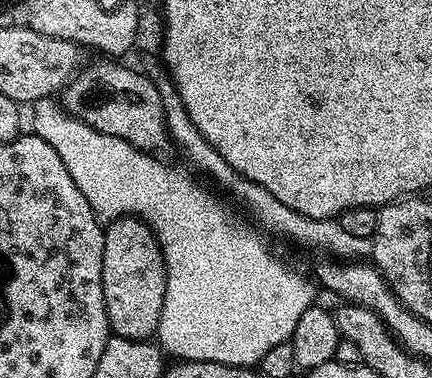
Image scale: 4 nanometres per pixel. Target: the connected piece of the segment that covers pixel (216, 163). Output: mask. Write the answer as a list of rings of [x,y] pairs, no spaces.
[[[163,74],[163,77],[158,77],[157,83],[163,109],[165,110],[167,131],[170,139],[174,143],[176,140],[181,147],[187,148],[188,158],[201,171],[208,172],[215,180],[220,180],[237,199],[244,200],[251,207],[252,214],[269,231],[284,232],[289,239],[296,240],[297,243],[304,244],[307,248],[320,248],[323,254],[331,258],[342,258],[347,262],[363,262],[370,257],[371,240],[356,238],[355,235],[349,234],[341,227],[338,219],[318,220],[317,218],[309,218],[305,214],[297,214],[297,210],[289,210],[289,206],[285,206],[285,202],[277,202],[277,198],[273,198],[273,194],[269,194],[269,190],[257,186],[257,182],[249,182],[244,176],[237,174],[237,170],[233,170],[233,166],[229,166],[229,162],[225,162],[225,158],[221,158],[221,154],[217,154],[217,150],[213,150],[213,146],[209,146],[209,142],[205,142],[205,138],[199,133],[197,126],[193,126],[193,122],[177,94],[175,84],[171,81],[170,75]]]

